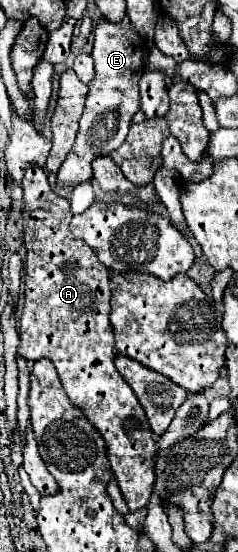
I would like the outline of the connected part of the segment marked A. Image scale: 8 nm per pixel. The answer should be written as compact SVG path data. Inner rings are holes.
M27 165L25 177L21 181L23 193L31 197L23 197L23 229L25 229L25 247L27 247L27 261L25 261L25 309L19 321L21 327L21 345L17 353L29 361L37 361L47 357L53 361L59 379L63 383L65 393L69 399L83 411L83 415L99 429L107 443L107 455L111 469L115 473L117 485L129 505L131 511L143 509L153 493L155 485L155 455L157 443L153 439L153 431L145 417L143 407L139 405L135 393L125 383L125 379L115 369L115 345L113 345L113 329L109 323L109 271L99 259L95 257L93 249L83 241L75 239L69 231L71 211L69 201L63 197L55 197L51 193L51 185L47 175L37 165Z

